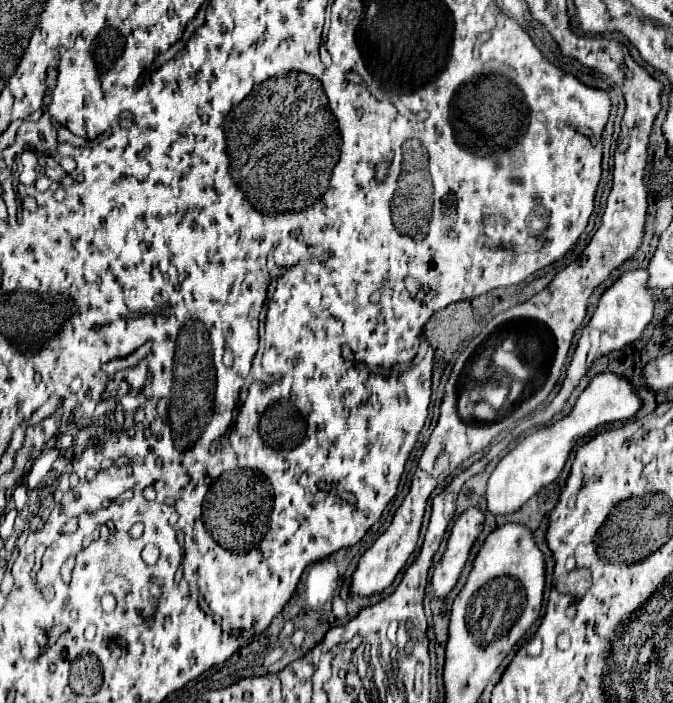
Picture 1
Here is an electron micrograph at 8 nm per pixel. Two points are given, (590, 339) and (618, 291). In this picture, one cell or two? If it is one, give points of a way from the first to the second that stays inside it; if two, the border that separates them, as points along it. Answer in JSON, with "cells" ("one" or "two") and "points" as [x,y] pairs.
{"cells":"one","points":[[591,330]]}

